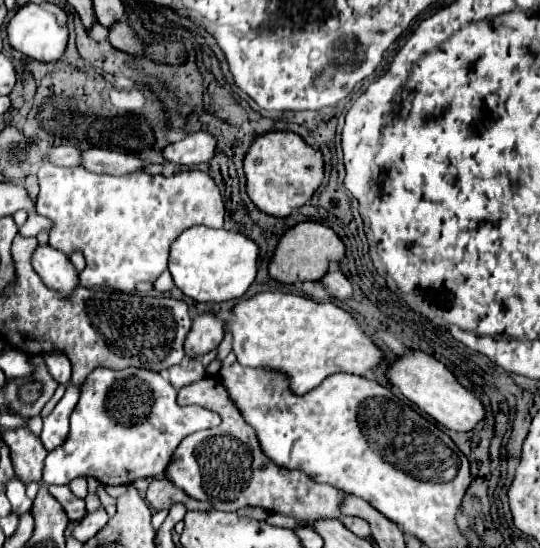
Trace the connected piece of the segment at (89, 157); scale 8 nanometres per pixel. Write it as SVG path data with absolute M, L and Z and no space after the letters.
M86 149L82 151L84 169L92 173L108 173L108 175L126 175L134 171L142 171L142 163L126 153L108 151L108 149Z

